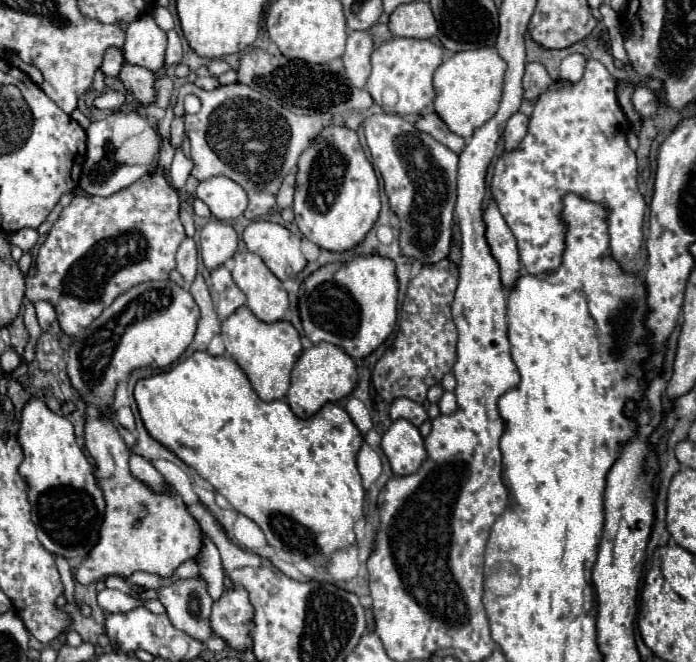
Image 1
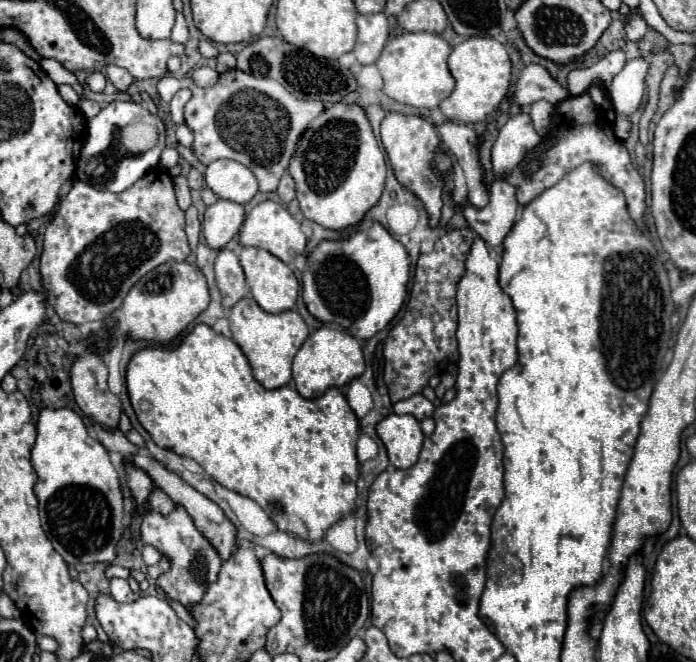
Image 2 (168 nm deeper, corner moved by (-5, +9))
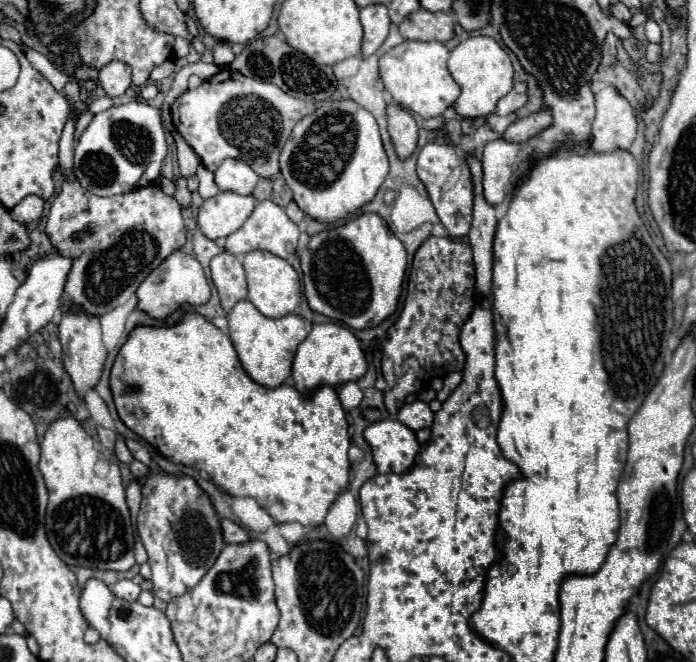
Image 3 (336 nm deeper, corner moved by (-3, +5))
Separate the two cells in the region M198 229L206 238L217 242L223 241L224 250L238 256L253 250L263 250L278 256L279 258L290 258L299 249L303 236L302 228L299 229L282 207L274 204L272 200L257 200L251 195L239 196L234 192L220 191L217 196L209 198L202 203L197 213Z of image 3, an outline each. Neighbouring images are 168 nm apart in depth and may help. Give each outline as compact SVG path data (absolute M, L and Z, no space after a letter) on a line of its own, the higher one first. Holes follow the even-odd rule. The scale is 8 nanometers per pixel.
M220 191L202 203L196 216L197 227L206 238L223 241L246 222L256 205L257 200L251 195Z
M262 200L257 203L254 211L251 212L246 222L236 230L233 234L230 234L228 238L223 240L224 250L238 256L238 254L246 254L253 250L263 250L278 256L279 258L290 258L294 252L299 249L296 244L300 246L301 240L298 236L303 236L302 228L299 229L290 218L286 215L286 212L282 210L282 207L278 204L274 204L272 200Z

